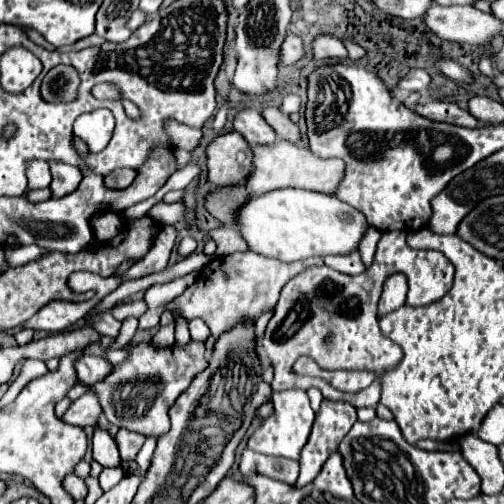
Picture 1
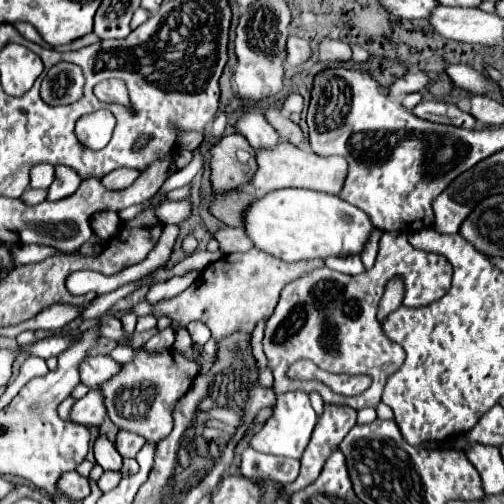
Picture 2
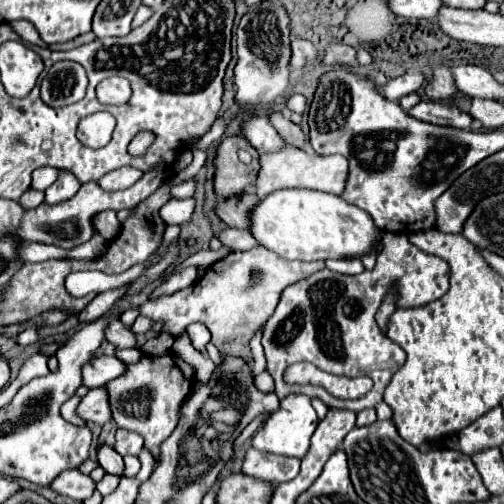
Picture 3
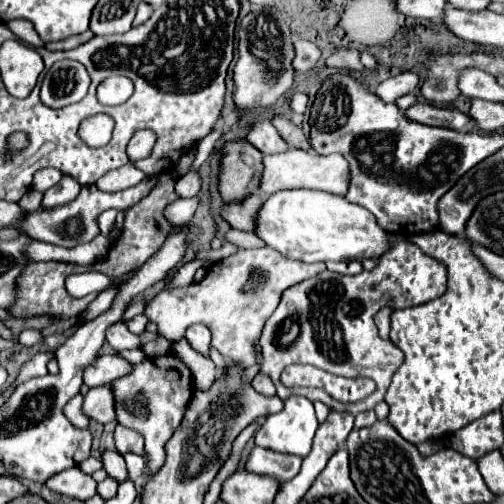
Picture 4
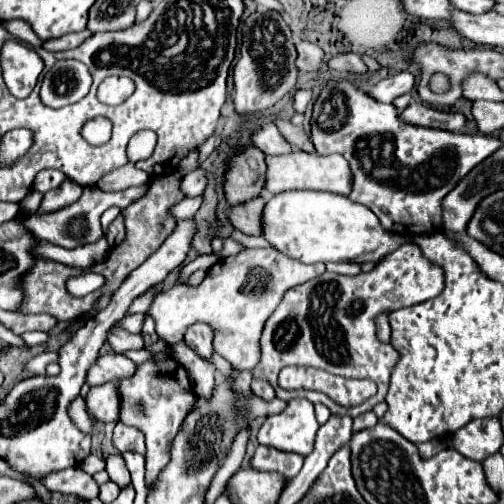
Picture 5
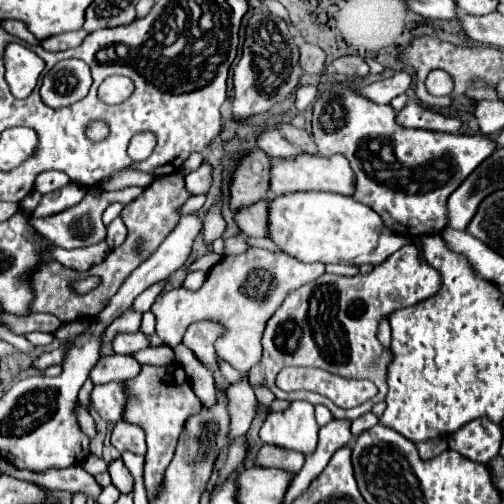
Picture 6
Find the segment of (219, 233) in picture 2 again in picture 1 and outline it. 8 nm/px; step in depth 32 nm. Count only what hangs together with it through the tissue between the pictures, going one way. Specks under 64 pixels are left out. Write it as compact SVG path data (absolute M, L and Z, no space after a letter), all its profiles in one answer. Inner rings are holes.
M220 226L208 232L208 236L216 242L216 256L226 256L232 252L240 252L240 250L248 250L244 238L240 236L240 232L234 226Z

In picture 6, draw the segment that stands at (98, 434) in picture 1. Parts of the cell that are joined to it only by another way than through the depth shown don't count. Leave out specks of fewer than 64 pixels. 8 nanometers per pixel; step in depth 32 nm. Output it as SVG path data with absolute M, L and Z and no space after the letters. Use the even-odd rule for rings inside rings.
M122 458L112 460L112 462L108 464L108 474L110 474L110 478L112 478L112 484L116 484L116 488L118 488L120 492L132 492L134 480L132 480L128 468L124 466Z

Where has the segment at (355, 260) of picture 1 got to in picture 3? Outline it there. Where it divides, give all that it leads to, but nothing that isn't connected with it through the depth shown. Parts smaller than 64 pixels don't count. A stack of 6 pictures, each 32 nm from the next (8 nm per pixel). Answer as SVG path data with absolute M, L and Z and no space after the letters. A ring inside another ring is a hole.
M340 258L340 260L326 260L326 268L340 272L340 274L360 274L364 266L358 258Z

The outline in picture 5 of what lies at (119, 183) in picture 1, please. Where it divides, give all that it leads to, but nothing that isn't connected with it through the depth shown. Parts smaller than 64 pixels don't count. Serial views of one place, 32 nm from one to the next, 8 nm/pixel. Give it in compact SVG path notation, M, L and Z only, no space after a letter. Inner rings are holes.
M130 162L128 166L122 166L114 172L108 172L104 178L98 180L98 188L106 190L106 192L114 192L114 190L126 190L130 186L140 186L144 182L148 182L150 176L142 170L136 170L134 164Z

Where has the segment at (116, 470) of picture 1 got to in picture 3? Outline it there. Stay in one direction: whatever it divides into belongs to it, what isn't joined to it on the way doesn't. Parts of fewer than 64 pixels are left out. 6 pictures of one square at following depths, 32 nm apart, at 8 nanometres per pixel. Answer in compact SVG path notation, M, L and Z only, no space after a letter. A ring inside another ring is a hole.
M106 474L98 484L96 484L96 488L102 492L102 496L106 496L106 494L110 494L116 486L118 486L118 482L120 482L120 476L114 476L114 474Z

